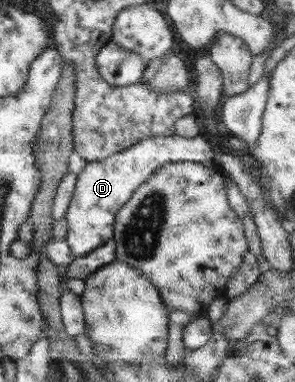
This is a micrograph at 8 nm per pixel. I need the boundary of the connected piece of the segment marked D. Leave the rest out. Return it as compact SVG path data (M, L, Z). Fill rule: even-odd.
M178 135L152 136L140 140L120 153L87 162L82 172L77 175L75 190L63 217L67 221L67 234L64 240L72 253L75 257L82 257L113 239L118 210L158 167L181 161L207 162L213 160L214 154L212 145L204 136L191 138Z

